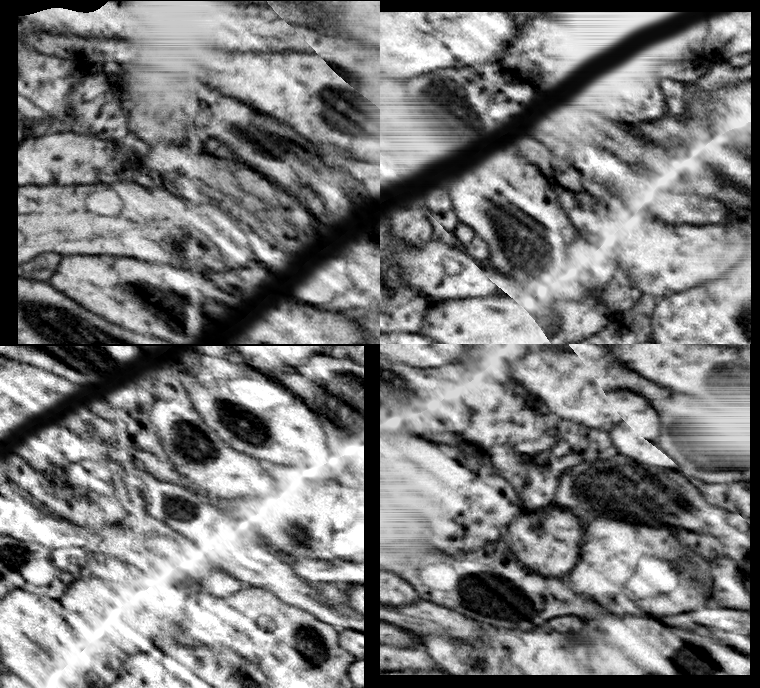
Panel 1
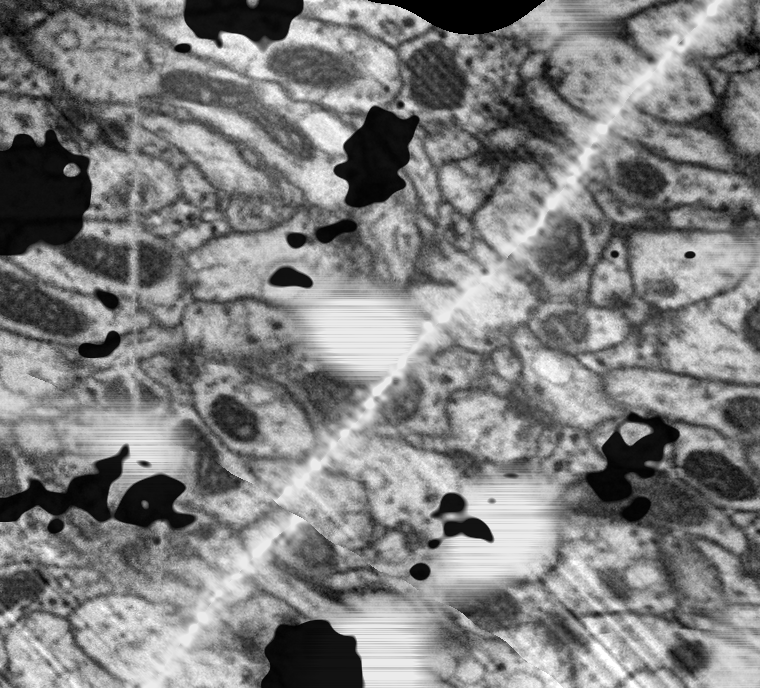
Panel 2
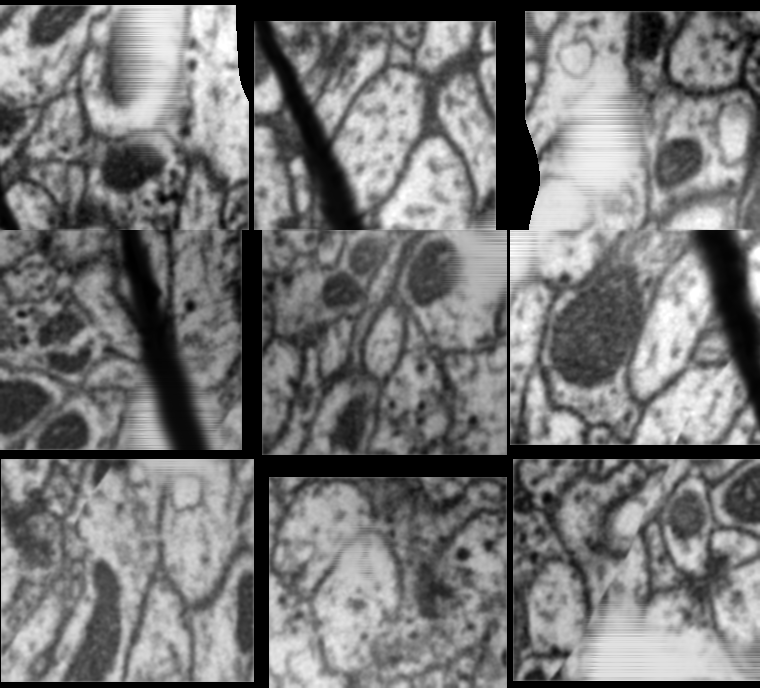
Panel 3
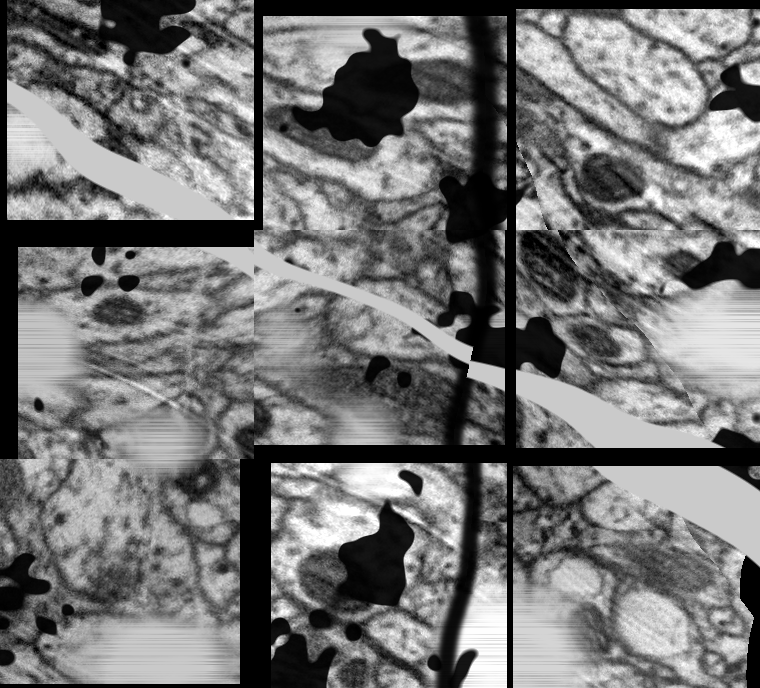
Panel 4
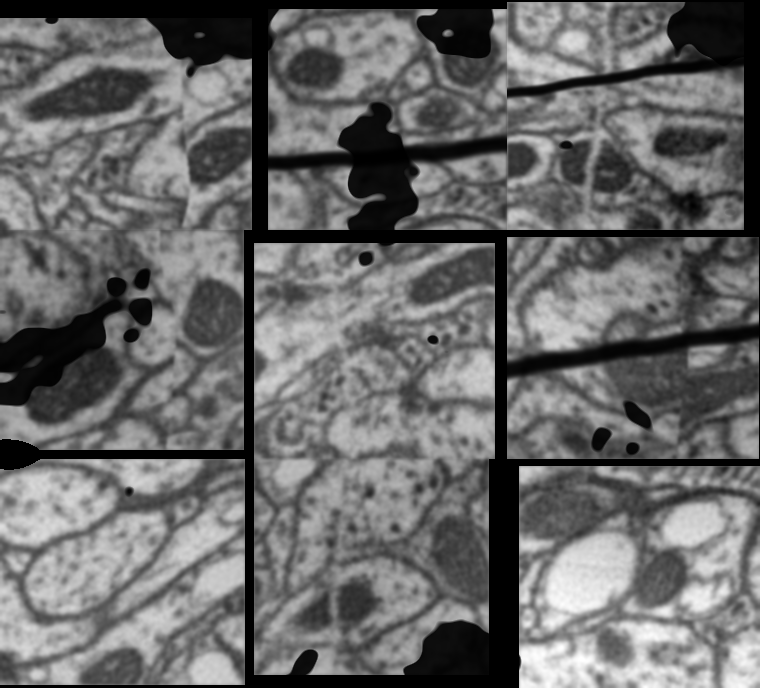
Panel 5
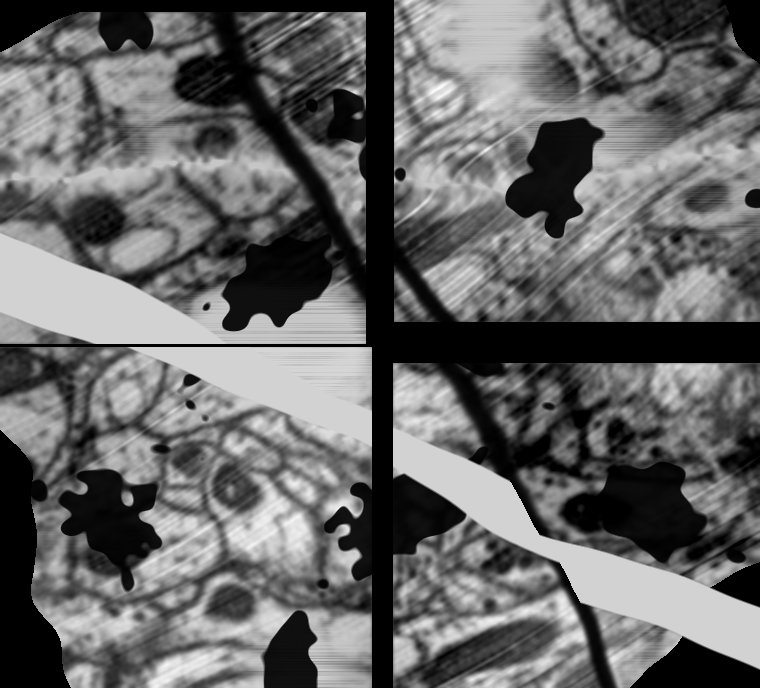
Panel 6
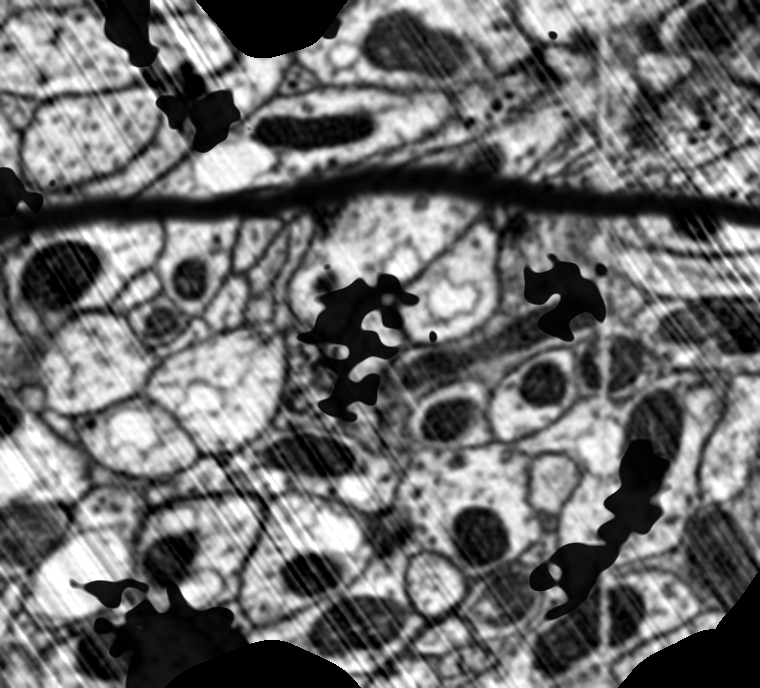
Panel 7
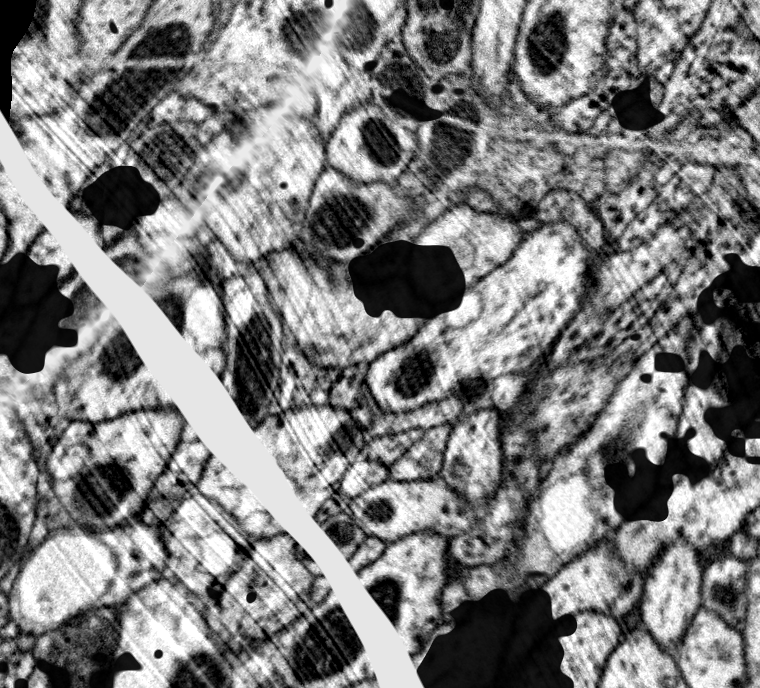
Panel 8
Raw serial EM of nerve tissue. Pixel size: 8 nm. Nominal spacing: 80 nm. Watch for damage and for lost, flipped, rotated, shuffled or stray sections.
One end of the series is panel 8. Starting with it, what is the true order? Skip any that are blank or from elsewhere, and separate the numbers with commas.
8, 7, 6, 5, 4, 3, 2, 1

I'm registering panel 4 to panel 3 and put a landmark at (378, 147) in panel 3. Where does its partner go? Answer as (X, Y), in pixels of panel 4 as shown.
(634, 56)

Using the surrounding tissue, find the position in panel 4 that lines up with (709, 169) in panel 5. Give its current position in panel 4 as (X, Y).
(77, 412)

